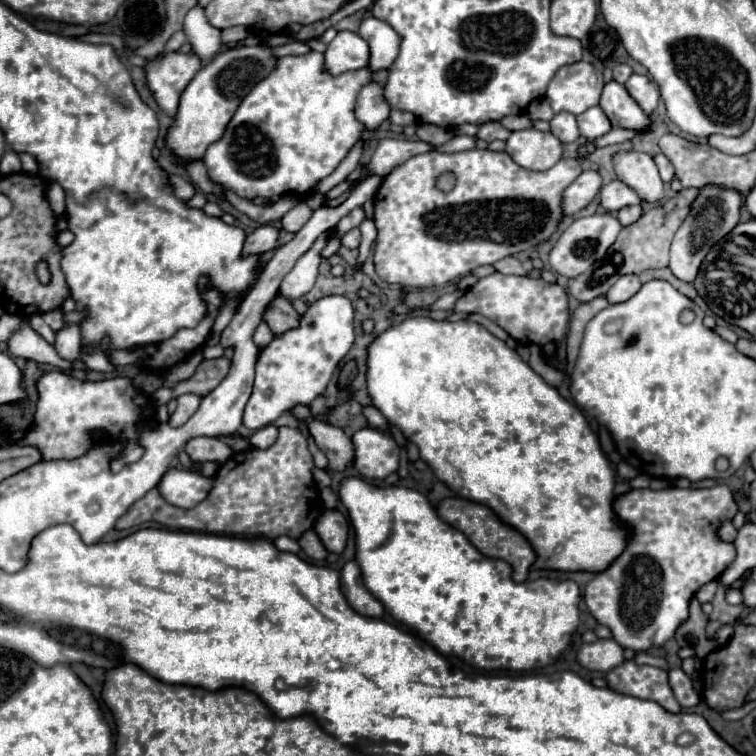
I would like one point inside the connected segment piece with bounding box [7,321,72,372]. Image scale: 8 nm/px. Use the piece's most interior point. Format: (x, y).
(25, 343)

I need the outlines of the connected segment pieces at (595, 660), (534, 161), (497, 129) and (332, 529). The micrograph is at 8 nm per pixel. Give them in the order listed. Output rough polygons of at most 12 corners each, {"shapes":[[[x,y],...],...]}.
{"shapes":[[[613,639],[583,645],[577,659],[603,673],[625,663]],[[513,131],[505,153],[531,171],[563,157],[551,131]],[[485,123],[479,129],[479,139],[507,139],[509,131],[495,123]],[[325,511],[315,531],[327,551],[343,553],[349,523],[341,511]]]}

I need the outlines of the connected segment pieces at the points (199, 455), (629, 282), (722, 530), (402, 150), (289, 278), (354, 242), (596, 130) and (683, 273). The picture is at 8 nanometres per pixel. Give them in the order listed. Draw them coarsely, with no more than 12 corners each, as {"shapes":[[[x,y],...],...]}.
{"shapes":[[[191,439],[191,461],[225,461],[233,449],[217,439]],[[623,275],[607,291],[611,305],[631,299],[641,281],[637,275]],[[721,521],[717,537],[721,541],[733,543],[737,529],[731,521]],[[383,139],[369,171],[385,177],[413,155],[437,149],[427,141]],[[331,231],[323,233],[281,281],[281,295],[297,299],[313,287],[319,253]],[[359,229],[341,237],[341,245],[357,249],[361,241]],[[599,105],[577,115],[581,135],[589,141],[611,129]],[[701,189],[675,233],[669,269],[695,281],[711,245],[739,223],[741,197]]]}

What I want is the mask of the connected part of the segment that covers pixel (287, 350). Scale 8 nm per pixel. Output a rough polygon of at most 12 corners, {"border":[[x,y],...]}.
{"border":[[343,295],[261,349],[243,425],[309,405],[355,341]]}

